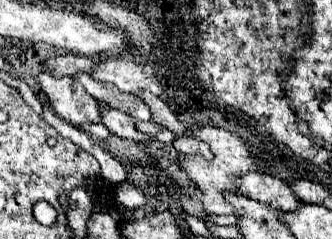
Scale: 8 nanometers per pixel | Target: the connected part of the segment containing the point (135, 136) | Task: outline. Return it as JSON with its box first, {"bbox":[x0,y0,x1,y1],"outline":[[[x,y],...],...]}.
{"bbox":[101,108,151,142],"outline":[[[101,108],[101,116],[103,116],[103,126],[107,126],[107,130],[111,134],[117,134],[117,136],[129,138],[129,140],[137,140],[137,142],[151,140],[151,136],[137,132],[135,120],[131,116],[127,116],[125,112],[117,112],[113,108]]]}

